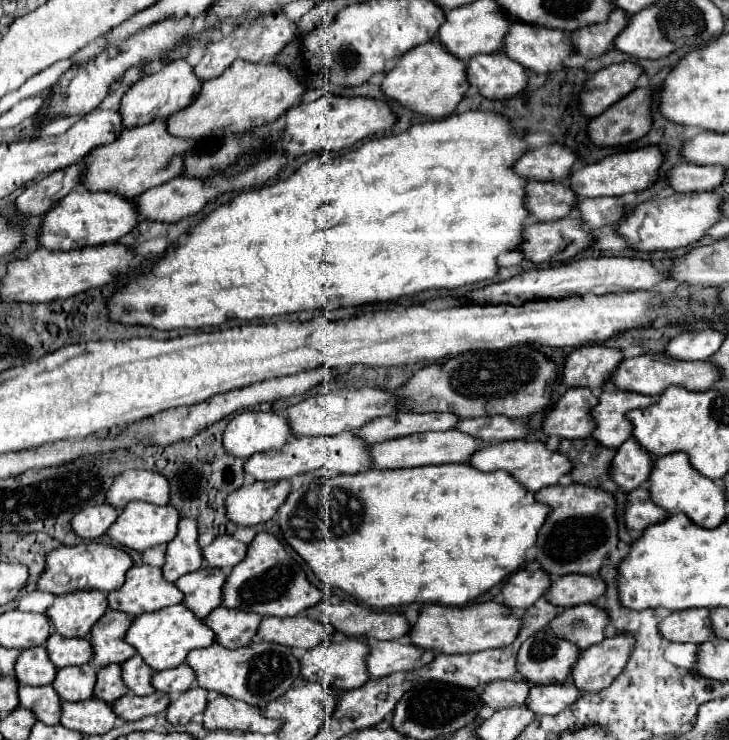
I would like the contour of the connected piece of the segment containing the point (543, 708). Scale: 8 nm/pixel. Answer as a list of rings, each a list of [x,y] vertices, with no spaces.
[[[571,683],[569,685],[531,687],[525,707],[529,707],[535,715],[557,715],[563,709],[567,709],[579,695],[581,693]]]

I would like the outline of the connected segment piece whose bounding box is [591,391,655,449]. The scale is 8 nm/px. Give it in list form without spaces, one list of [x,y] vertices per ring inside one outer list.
[[[603,391],[599,403],[593,407],[591,415],[595,421],[593,439],[603,447],[619,448],[631,437],[631,423],[625,419],[625,413],[637,407],[649,407],[655,397],[645,397],[629,391]]]

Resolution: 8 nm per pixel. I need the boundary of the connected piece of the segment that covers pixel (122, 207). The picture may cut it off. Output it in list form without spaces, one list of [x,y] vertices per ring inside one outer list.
[[[75,189],[61,203],[51,209],[43,221],[43,229],[39,233],[39,243],[45,249],[59,251],[59,249],[81,249],[89,245],[113,243],[119,241],[123,235],[133,231],[143,217],[139,215],[135,199],[119,195],[115,191],[89,191],[89,189]]]

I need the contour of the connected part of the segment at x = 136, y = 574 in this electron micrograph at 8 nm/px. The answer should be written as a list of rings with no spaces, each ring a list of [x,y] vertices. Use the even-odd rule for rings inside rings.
[[[139,565],[131,567],[125,583],[117,591],[107,593],[107,603],[109,609],[137,617],[147,611],[181,603],[181,591],[163,579],[159,567]]]

